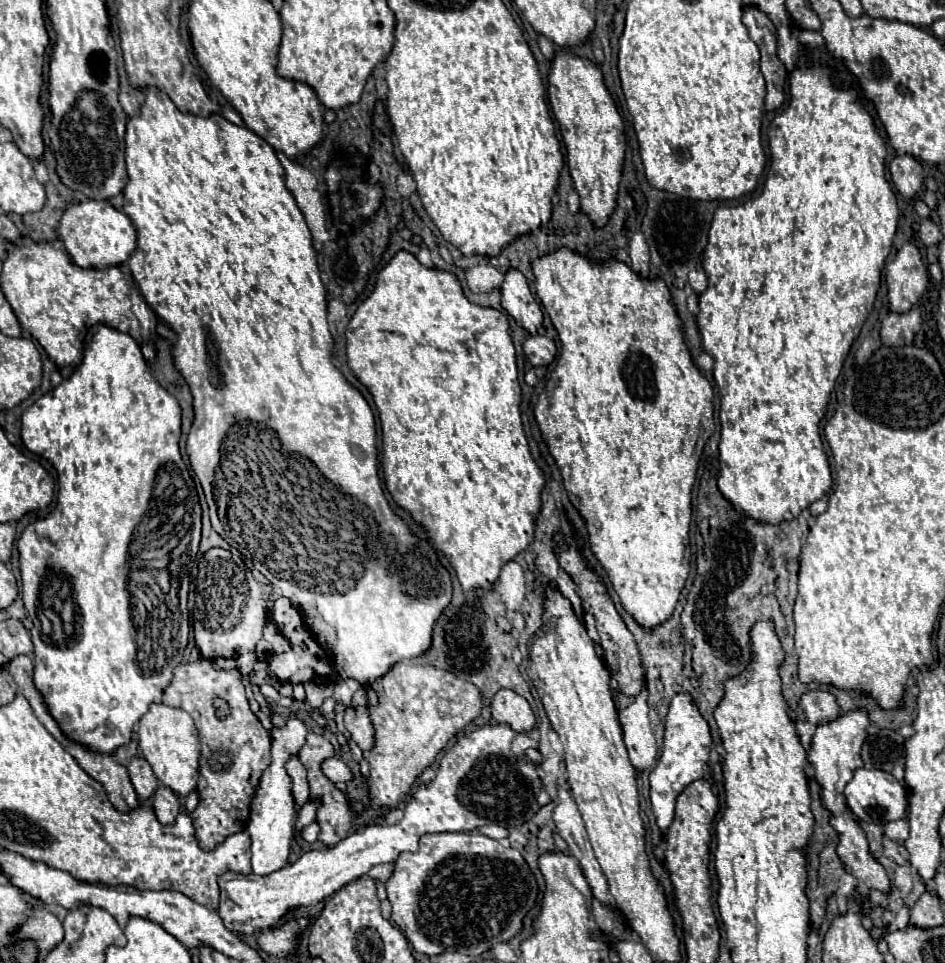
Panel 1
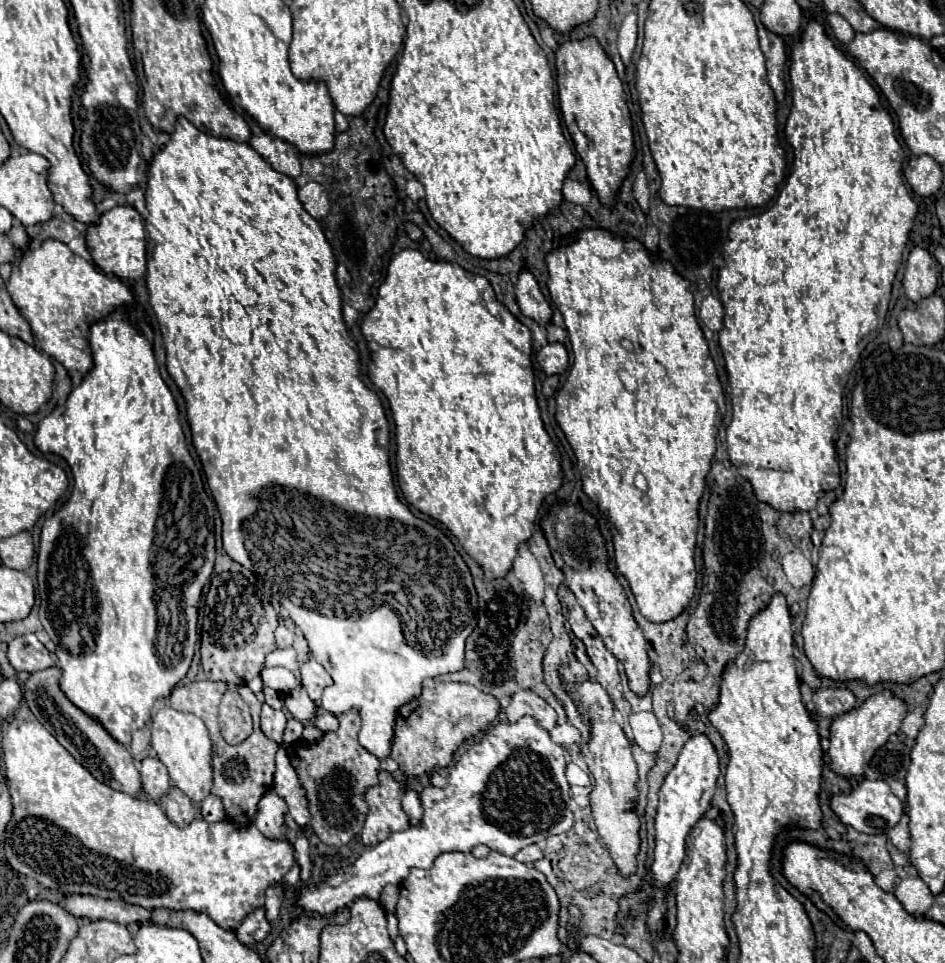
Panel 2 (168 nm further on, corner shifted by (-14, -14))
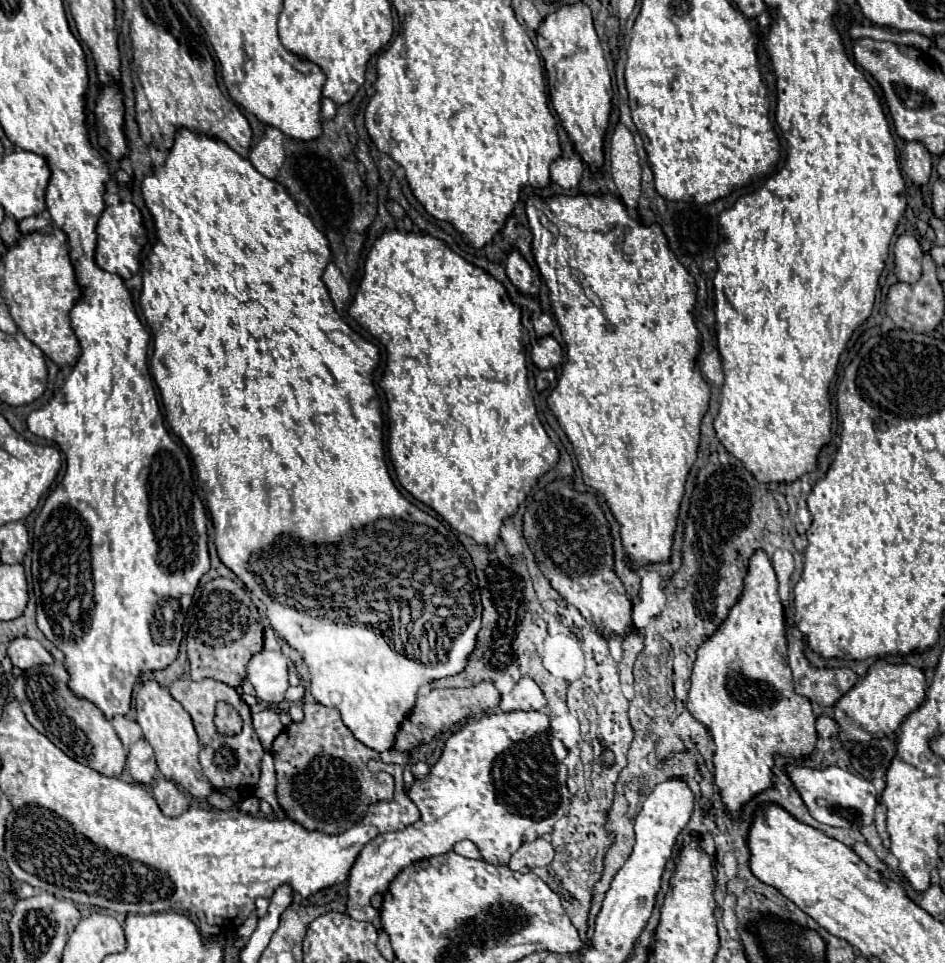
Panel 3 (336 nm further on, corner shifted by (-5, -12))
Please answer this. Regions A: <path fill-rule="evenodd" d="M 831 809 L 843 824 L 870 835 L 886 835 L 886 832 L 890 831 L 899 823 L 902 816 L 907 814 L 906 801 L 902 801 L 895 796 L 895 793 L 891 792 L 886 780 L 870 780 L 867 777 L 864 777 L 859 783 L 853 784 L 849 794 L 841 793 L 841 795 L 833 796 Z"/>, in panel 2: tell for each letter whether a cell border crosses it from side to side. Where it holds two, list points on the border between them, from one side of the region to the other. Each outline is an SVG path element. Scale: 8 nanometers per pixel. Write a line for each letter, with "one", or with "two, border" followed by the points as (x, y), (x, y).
A: one

